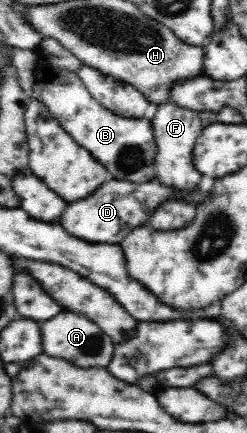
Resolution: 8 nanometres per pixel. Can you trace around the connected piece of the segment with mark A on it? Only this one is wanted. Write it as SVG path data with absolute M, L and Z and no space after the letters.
M63 311L49 321L43 321L41 335L43 335L43 349L45 349L43 353L45 355L57 357L57 359L67 359L67 361L71 361L73 365L79 365L79 367L107 368L107 365L113 359L115 342L94 322L77 313Z

